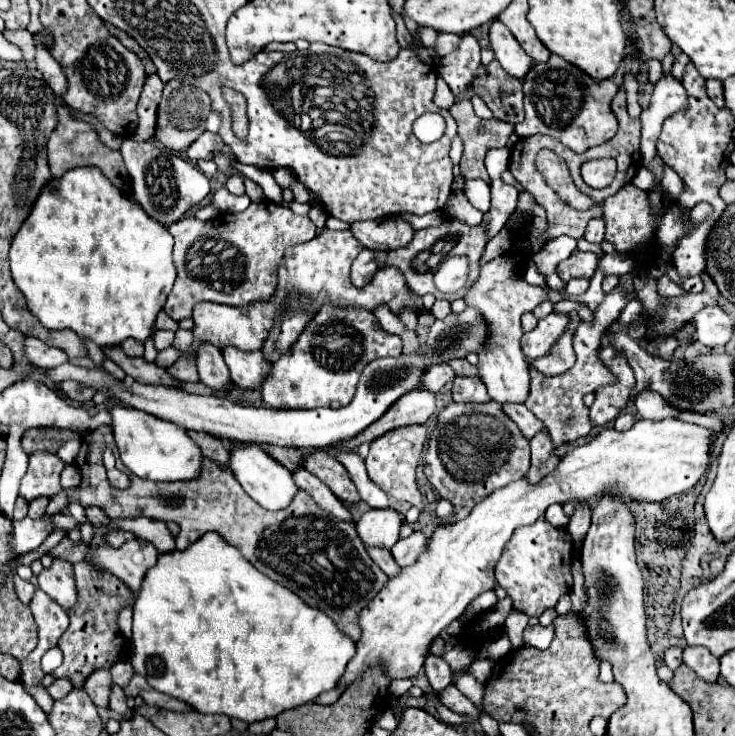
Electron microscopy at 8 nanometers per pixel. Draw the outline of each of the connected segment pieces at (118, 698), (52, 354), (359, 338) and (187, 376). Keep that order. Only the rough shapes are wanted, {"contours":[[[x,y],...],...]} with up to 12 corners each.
{"contours":[[[113,685],[111,707],[123,719],[133,717],[123,689]],[[25,337],[23,355],[41,369],[69,361],[35,337]],[[321,309],[260,391],[345,407],[401,339],[365,309]],[[189,357],[177,361],[173,377],[197,383],[197,367]]]}

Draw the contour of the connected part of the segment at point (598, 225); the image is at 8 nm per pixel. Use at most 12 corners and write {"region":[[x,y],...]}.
{"region":[[591,219],[587,223],[585,239],[601,243],[605,235],[605,221]]}

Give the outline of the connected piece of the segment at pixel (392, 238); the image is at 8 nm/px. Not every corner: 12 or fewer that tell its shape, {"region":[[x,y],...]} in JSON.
{"region":[[403,217],[357,221],[351,231],[371,251],[413,239]]}

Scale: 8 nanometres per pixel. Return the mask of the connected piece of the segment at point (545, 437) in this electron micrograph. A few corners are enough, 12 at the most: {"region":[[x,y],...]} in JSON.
{"region":[[549,433],[531,441],[529,483],[539,483],[557,467]]}

